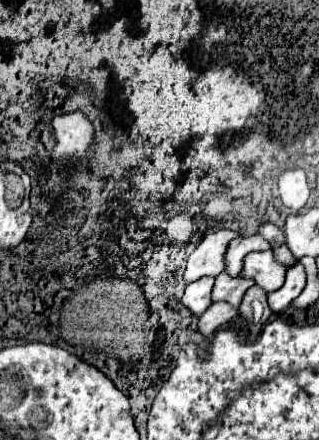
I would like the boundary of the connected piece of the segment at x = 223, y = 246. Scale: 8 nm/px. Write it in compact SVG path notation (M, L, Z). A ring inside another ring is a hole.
M217 230L215 234L205 236L187 258L185 282L195 282L195 278L199 280L203 276L219 276L225 270L227 246L237 236L239 232L233 230Z

